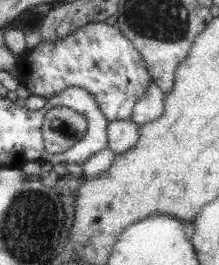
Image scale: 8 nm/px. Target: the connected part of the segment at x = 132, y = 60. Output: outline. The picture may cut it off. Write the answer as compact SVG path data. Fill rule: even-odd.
M106 22L88 23L58 41L40 42L19 60L16 68L20 83L31 95L44 99L54 97L68 87L86 89L109 121L130 120L136 101L153 81L134 44L118 27Z

